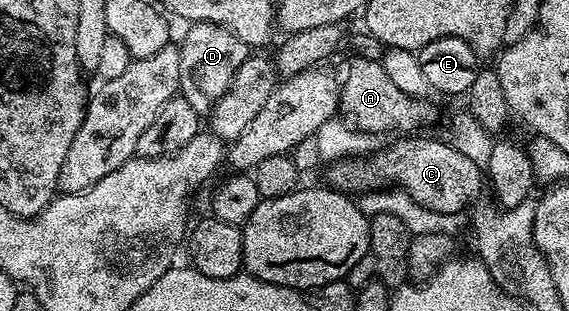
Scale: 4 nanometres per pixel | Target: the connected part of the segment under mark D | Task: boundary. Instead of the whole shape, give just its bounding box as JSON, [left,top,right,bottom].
[179,23,251,113]

